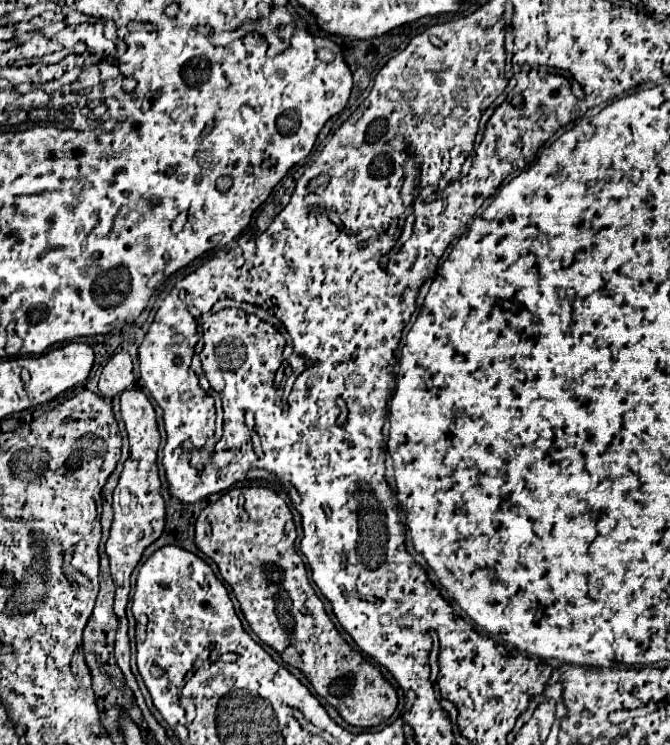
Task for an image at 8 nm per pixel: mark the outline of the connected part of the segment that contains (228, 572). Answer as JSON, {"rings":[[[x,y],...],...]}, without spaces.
{"rings":[[[235,487],[215,503],[209,503],[195,522],[195,544],[217,563],[221,577],[231,585],[233,595],[237,597],[241,611],[257,637],[273,647],[285,663],[297,667],[309,679],[317,695],[327,699],[339,711],[345,723],[363,729],[377,727],[395,713],[397,691],[373,663],[369,663],[339,635],[337,627],[325,613],[323,601],[309,585],[303,559],[295,551],[295,537],[295,523],[287,503],[267,487]]]}

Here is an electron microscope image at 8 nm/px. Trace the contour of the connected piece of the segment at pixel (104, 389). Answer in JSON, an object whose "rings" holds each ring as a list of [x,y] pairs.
{"rings":[[[119,351],[103,367],[99,377],[99,391],[101,395],[117,395],[123,393],[133,381],[135,377],[131,357],[127,351]]]}

